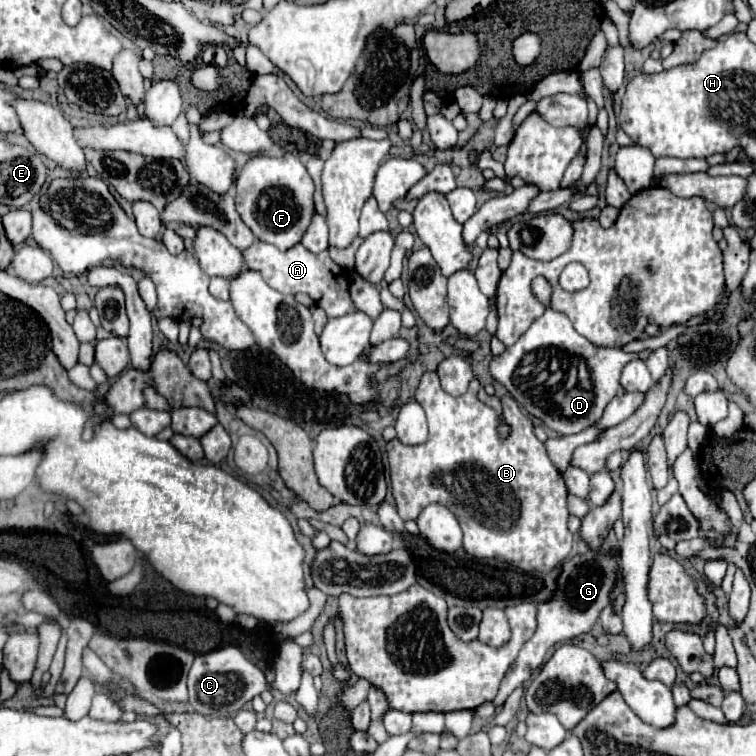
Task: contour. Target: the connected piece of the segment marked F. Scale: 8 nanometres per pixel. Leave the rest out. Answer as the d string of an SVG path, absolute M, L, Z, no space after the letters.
M285 152L281 156L257 154L247 160L235 182L235 204L239 216L255 234L257 240L275 244L279 250L289 250L305 236L315 214L313 180L297 154Z

